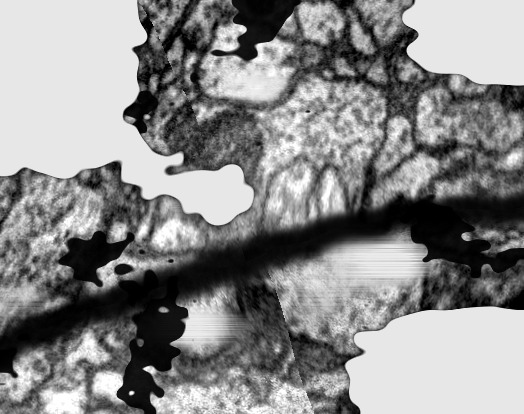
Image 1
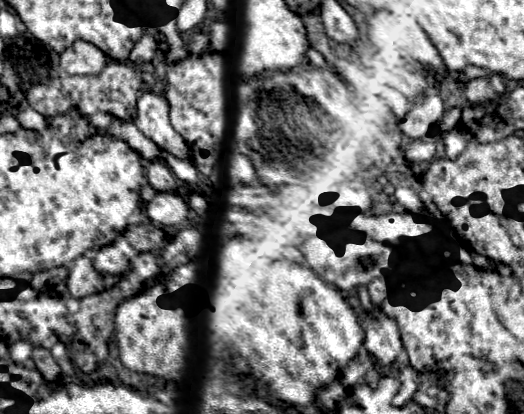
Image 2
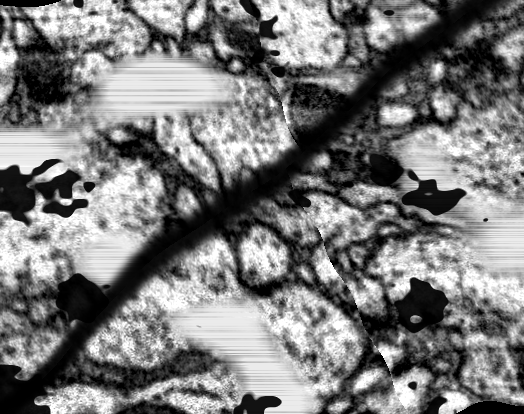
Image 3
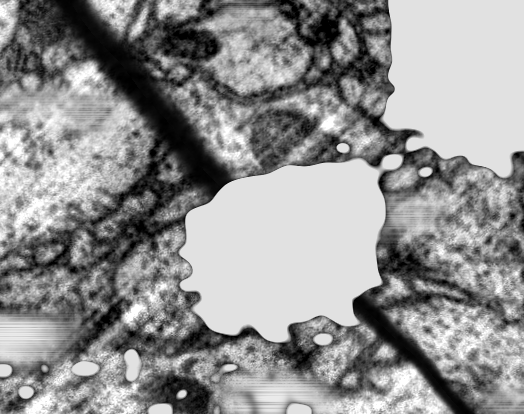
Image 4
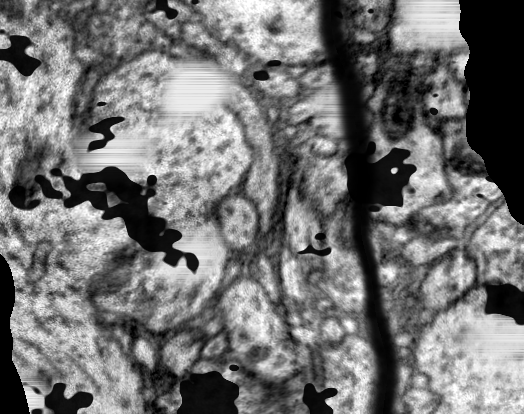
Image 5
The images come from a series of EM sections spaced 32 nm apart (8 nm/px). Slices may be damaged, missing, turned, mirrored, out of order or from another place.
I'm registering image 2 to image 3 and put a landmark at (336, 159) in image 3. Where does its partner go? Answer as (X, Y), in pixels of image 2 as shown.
(369, 198)

